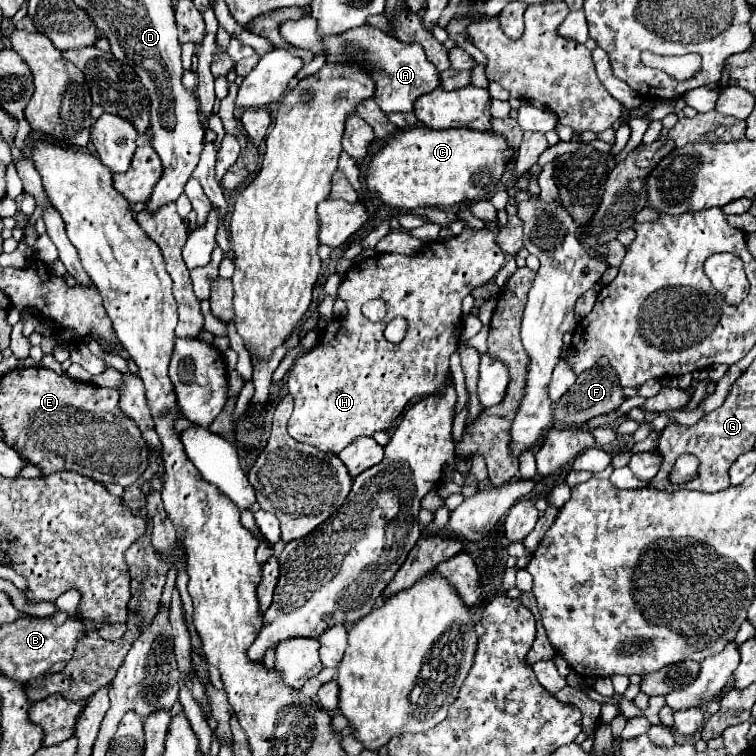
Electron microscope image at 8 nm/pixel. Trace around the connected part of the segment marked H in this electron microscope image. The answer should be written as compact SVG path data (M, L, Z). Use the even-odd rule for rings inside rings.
M465 226L463 232L451 240L427 244L429 246L415 258L407 258L403 254L375 254L353 264L353 268L345 274L338 289L338 295L346 300L348 309L347 318L341 320L343 328L325 328L319 344L309 354L297 358L289 372L287 384L289 394L295 398L295 410L287 428L297 442L339 454L359 436L373 436L379 430L389 430L413 396L433 396L451 384L449 356L455 352L461 334L461 300L471 294L473 288L493 280L505 262L505 254L495 242L495 232L489 228L477 230ZM375 298L383 298L387 302L387 316L381 322L371 322L361 314L361 306ZM395 316L407 320L407 334L399 344L391 344L383 338L385 326Z

